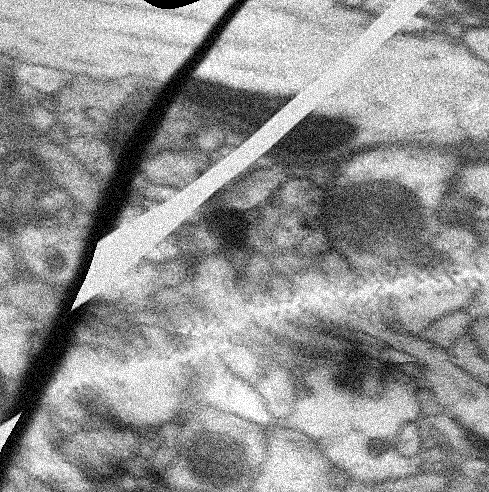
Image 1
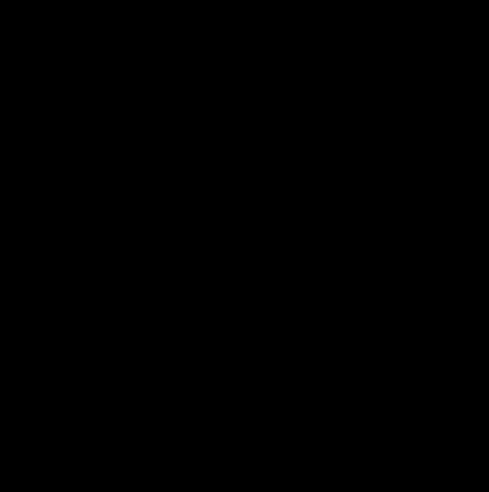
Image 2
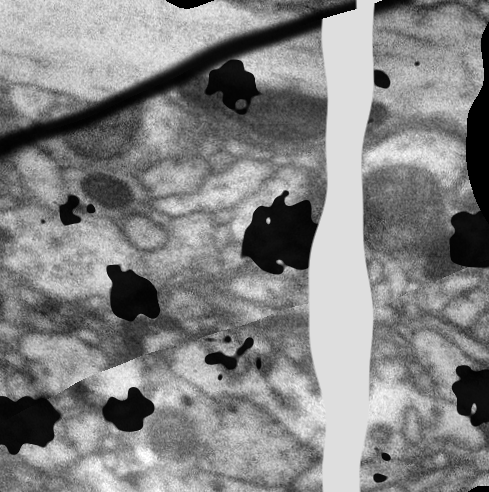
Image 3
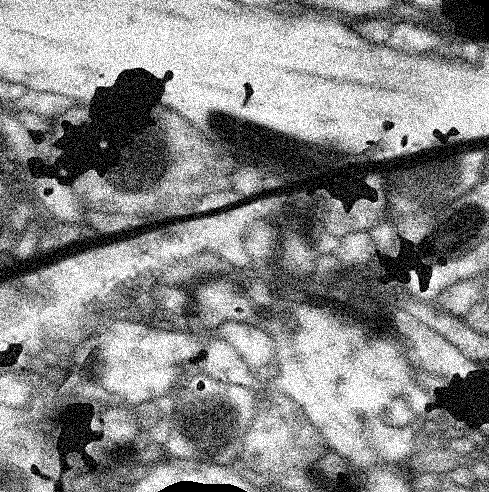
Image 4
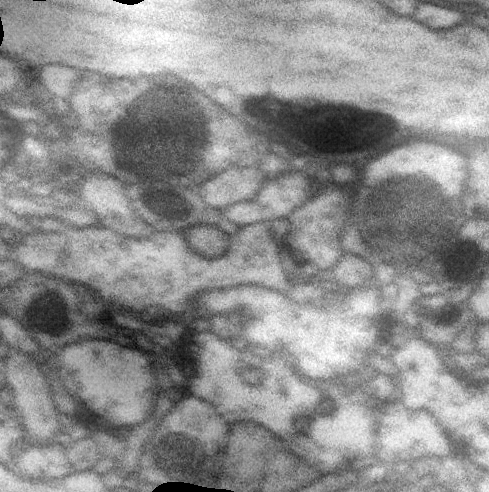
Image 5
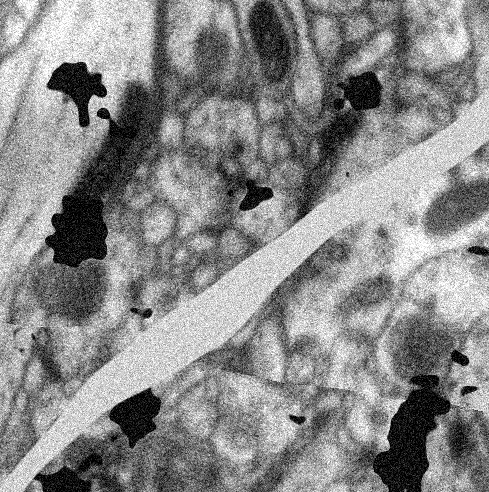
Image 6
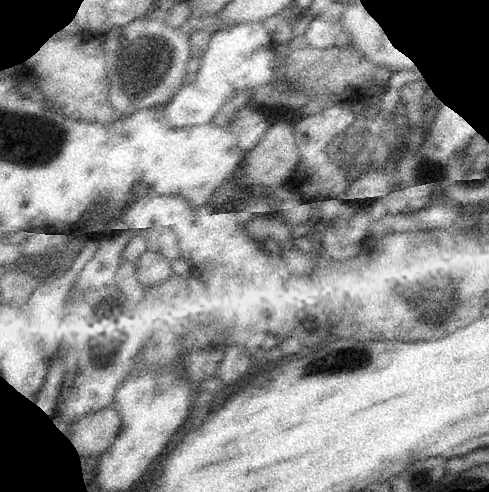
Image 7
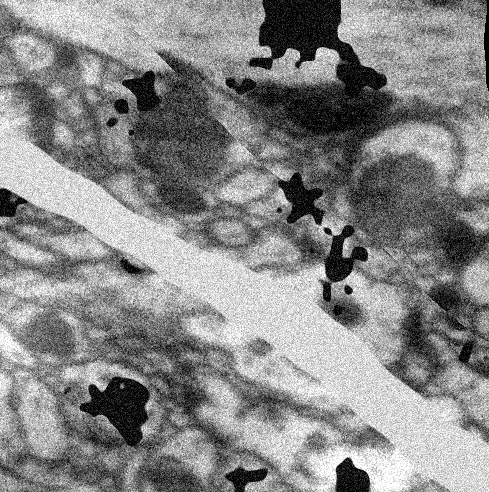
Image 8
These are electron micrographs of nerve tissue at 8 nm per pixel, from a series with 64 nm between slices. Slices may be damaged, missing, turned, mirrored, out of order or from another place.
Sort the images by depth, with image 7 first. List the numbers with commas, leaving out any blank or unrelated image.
7, 6, 4, 1, 3, 5, 8

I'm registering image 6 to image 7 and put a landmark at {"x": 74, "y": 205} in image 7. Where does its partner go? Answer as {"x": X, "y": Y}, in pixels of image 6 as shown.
{"x": 348, "y": 166}

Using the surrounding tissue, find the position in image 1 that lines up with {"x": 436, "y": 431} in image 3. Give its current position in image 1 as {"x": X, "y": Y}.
{"x": 429, "y": 444}

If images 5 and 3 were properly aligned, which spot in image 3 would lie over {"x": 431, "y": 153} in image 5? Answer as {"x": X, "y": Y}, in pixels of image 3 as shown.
{"x": 422, "y": 141}

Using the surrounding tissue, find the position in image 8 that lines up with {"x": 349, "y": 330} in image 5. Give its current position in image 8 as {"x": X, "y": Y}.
{"x": 371, "y": 321}

